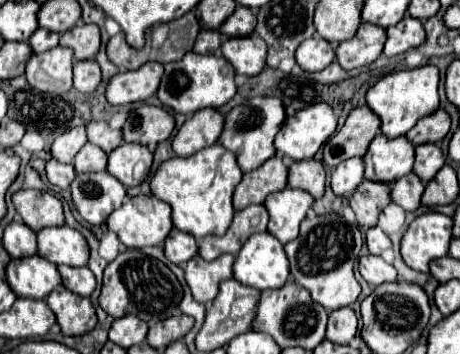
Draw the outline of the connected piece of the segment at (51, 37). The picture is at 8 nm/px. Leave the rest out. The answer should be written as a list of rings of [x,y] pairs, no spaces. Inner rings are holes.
[[[38,29],[32,37],[30,37],[30,45],[34,53],[42,53],[48,49],[54,49],[58,45],[58,33],[46,31],[46,29]]]

